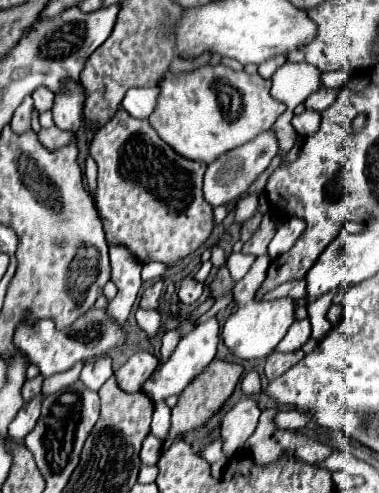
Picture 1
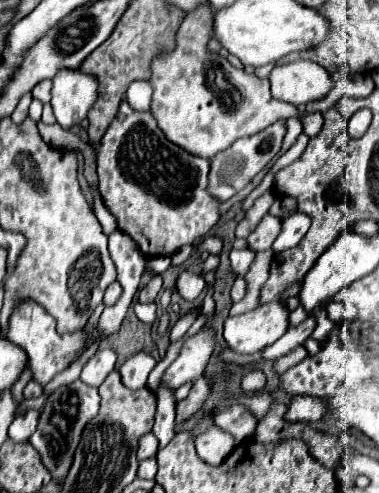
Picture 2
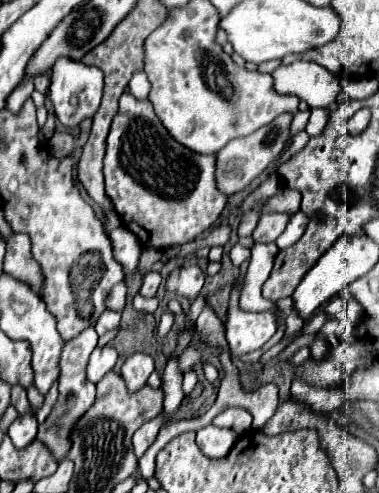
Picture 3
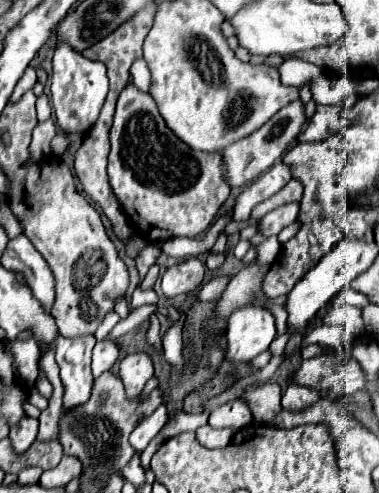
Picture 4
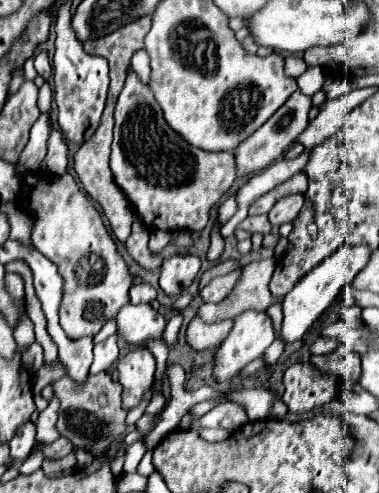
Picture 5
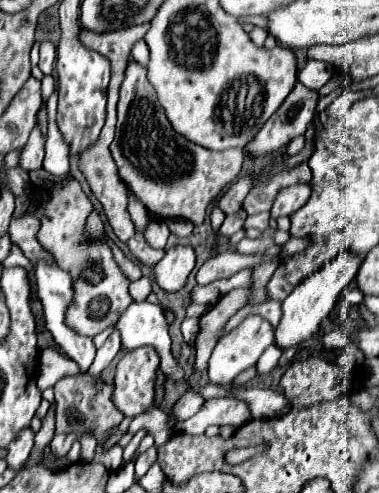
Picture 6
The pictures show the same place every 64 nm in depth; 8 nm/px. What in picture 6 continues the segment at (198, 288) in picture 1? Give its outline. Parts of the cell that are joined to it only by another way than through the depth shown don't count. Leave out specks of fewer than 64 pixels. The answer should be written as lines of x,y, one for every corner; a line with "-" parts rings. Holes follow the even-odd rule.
174,246
156,264
156,282
166,292
178,292
196,266
196,256
190,246

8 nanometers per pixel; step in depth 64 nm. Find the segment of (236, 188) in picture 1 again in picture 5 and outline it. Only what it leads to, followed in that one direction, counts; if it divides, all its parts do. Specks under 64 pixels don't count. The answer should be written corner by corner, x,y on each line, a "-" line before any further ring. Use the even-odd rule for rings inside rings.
296,90
288,98
288,102
284,106
280,106
280,112
276,112
276,116
272,116
272,120
268,120
268,124
264,124
264,128
258,128
252,136
248,136
248,140
240,142
234,148
232,154
234,154
234,162
236,162
236,178
246,176
246,174
256,174
256,172
264,170
266,166
270,166
276,158
280,158
308,126
308,112
310,112
310,98
304,96
300,90

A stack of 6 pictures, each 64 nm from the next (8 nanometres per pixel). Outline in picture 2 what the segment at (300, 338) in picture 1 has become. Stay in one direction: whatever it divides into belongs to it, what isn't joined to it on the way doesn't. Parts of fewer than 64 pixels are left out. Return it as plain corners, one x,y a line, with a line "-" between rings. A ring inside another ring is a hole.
308,316
302,324
290,326
288,332
286,332
278,342
274,342
272,346
268,346
262,356
264,356
266,360
276,360
280,354
292,352
296,346
302,346
302,344
310,338
312,330
314,330
314,316

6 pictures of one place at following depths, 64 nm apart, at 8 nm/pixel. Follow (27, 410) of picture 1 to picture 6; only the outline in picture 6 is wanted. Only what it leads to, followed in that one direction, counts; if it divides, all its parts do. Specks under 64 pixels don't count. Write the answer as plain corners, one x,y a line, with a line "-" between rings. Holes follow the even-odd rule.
24,428
16,436
16,440
12,440
12,444
8,446
8,456
6,456
8,466
14,470
22,470
24,462
30,456
32,446
34,446
34,432
32,432
32,428

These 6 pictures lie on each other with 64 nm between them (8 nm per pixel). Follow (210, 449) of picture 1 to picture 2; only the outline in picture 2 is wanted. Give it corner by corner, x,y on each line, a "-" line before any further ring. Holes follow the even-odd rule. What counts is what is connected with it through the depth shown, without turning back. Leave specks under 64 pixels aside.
213,426
195,439
195,448
202,460
211,465
219,465
234,449
234,438

